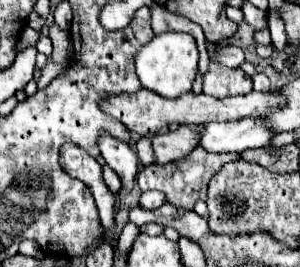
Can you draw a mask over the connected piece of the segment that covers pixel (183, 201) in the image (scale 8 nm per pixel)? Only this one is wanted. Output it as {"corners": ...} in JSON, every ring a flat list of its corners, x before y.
{"corners":[[196,146,186,158,178,160,178,162,170,162,164,166,144,166,142,172,138,174,138,186,142,192,148,190,158,190,166,196,166,202,172,206,178,206,182,210,192,210,196,200,206,200,206,190,208,190,208,182,210,178,226,164,226,162,234,162,238,160,240,154,210,154,204,148]]}

